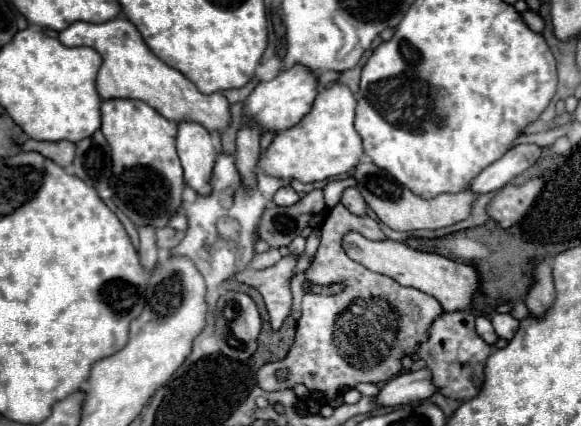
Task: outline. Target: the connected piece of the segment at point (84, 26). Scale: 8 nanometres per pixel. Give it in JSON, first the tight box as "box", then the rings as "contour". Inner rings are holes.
{"box":[59,16,231,134],"contour":[[[117,16],[103,24],[73,22],[65,32],[59,32],[59,40],[65,46],[91,46],[103,56],[103,64],[97,74],[97,92],[101,100],[113,98],[133,98],[143,100],[155,108],[163,118],[171,122],[197,122],[205,126],[211,134],[221,132],[231,124],[229,102],[221,92],[203,94],[187,80],[179,70],[161,62],[143,42],[137,28],[123,16]],[[193,88],[193,90],[191,90]]]}

